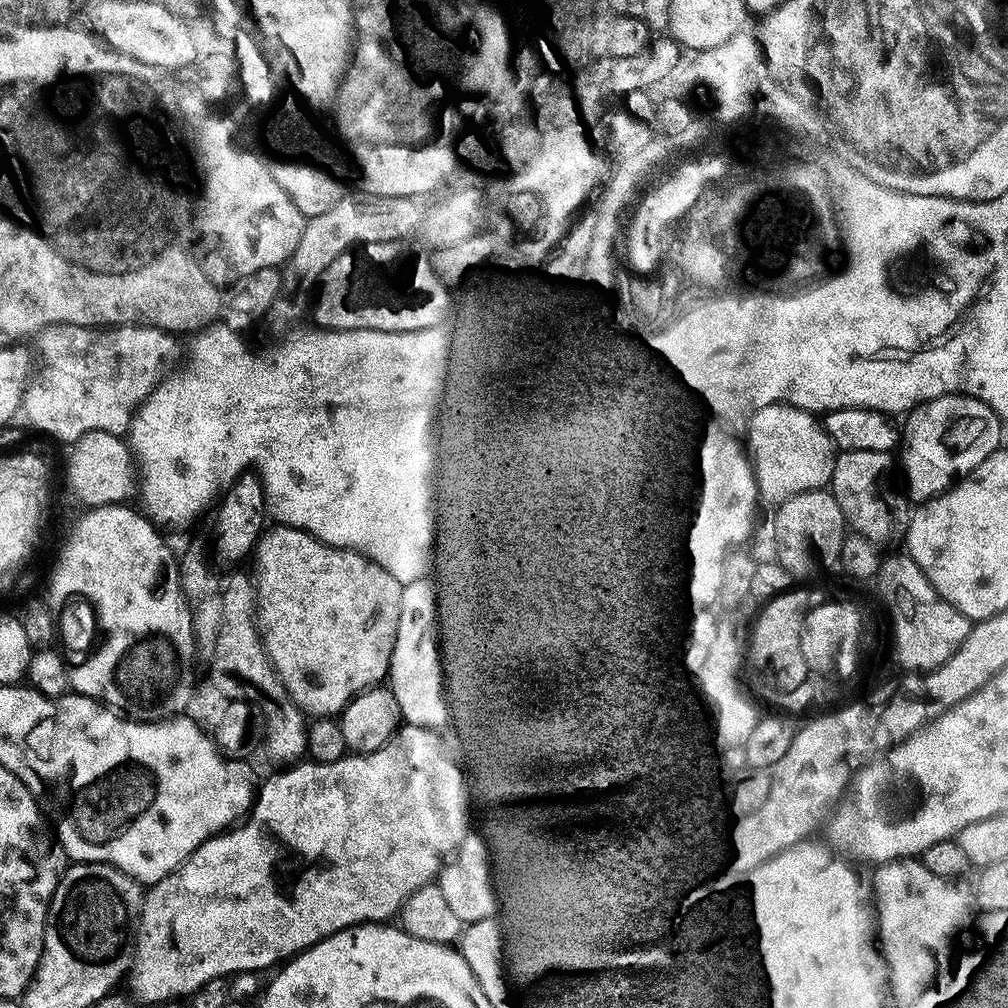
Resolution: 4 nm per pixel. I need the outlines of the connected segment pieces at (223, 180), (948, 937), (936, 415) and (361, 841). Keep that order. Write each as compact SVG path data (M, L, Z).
M232 120L210 121L200 136L200 144L198 140L198 168L201 173L204 171L204 193L198 196L194 232L198 237L206 278L210 278L210 282L214 282L221 290L227 289L227 284L245 281L260 270L279 269L288 263L294 250L298 250L298 242L302 242L306 218L294 206L286 190L278 186L269 161L261 153L260 156L240 145L236 137L236 124Z
M904 858L899 862L885 864L877 867L875 872L874 899L878 917L878 940L888 961L891 999L900 1004L916 1004L920 1000L920 1004L937 987L940 971L948 963L953 963L952 947L955 946L956 939L971 924L973 927L978 916L977 897L973 889L971 892L967 888L967 883L938 878L938 874L926 870L924 863L916 858Z
M944 396L941 400L931 400L929 404L911 413L907 420L908 425L902 428L902 476L906 481L907 495L916 502L927 502L942 495L957 482L967 478L971 472L978 470L982 462L986 462L1002 448L1000 417L993 408L987 408L982 401L972 400L969 396Z
M404 726L395 738L382 746L382 750L369 756L349 754L342 762L333 764L301 762L277 771L280 772L277 776L270 777L265 784L261 783L250 812L250 816L256 820L249 824L241 823L213 840L207 840L177 872L167 876L161 884L151 885L150 891L145 895L144 909L140 911L138 931L134 936L134 955L130 969L133 994L144 1004L168 1004L183 996L191 998L207 983L215 980L261 974L272 967L275 969L339 932L361 928L364 924L384 926L395 921L406 901L418 894L418 890L433 883L443 872L444 865L473 835L472 796L468 793L468 780L440 735L439 731L431 728Z

